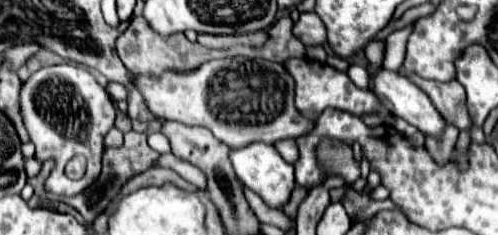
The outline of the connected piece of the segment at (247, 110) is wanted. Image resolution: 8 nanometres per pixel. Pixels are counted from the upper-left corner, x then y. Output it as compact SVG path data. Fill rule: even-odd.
M230 56L222 60L210 60L200 64L190 72L164 72L160 76L134 76L130 74L132 84L144 96L144 102L152 116L162 120L178 120L188 126L204 126L208 128L220 142L230 148L242 148L250 142L266 142L274 144L286 138L300 138L314 130L314 120L304 118L294 106L294 80L288 70L264 58L248 58L248 56Z

